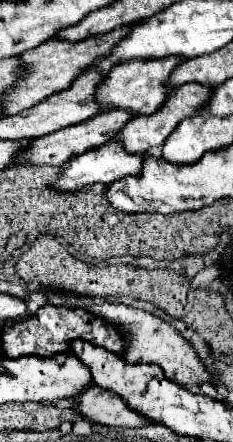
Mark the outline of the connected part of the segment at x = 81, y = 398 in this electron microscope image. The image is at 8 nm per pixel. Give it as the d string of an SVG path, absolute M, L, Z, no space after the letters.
M88 386L74 396L74 410L84 418L106 426L142 426L148 420L130 410L124 400L100 386Z

